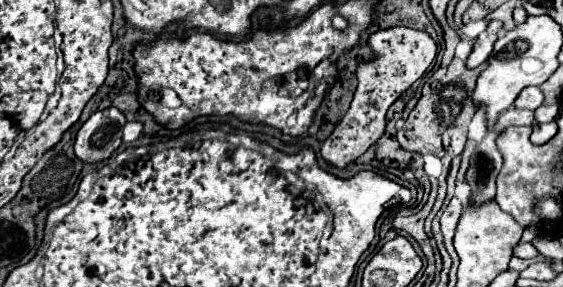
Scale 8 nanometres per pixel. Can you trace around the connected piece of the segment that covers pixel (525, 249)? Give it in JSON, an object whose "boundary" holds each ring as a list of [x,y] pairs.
{"boundary":[[[519,242],[515,248],[513,248],[513,256],[517,258],[537,258],[539,252],[533,244],[525,244],[525,242]]]}

